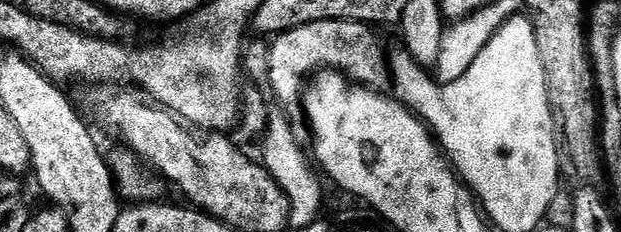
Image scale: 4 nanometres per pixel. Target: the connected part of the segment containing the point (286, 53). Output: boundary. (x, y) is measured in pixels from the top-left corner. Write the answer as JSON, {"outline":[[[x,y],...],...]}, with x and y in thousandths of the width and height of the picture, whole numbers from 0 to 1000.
{"outline":[[[530,78],[461,129],[433,185],[432,362],[441,379],[441,405],[454,453],[449,457],[452,487],[472,530],[473,578],[481,603],[491,599],[496,578],[494,530],[488,522],[490,392],[496,345],[504,341],[507,319],[527,293],[543,302],[589,379],[615,379],[620,353],[623,366],[630,349],[625,198],[615,185],[614,155],[602,129],[607,125],[601,108],[586,95]]]}

